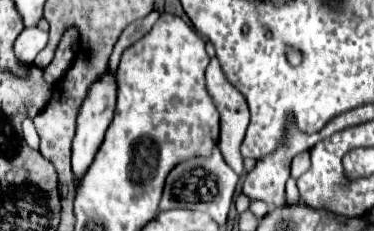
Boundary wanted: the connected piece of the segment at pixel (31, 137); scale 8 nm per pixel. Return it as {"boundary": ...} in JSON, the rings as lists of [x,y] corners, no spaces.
{"boundary":[[[25,119],[25,121],[23,121],[23,137],[25,137],[25,141],[27,141],[27,145],[29,145],[31,149],[39,149],[39,135],[37,135],[31,119]]]}

